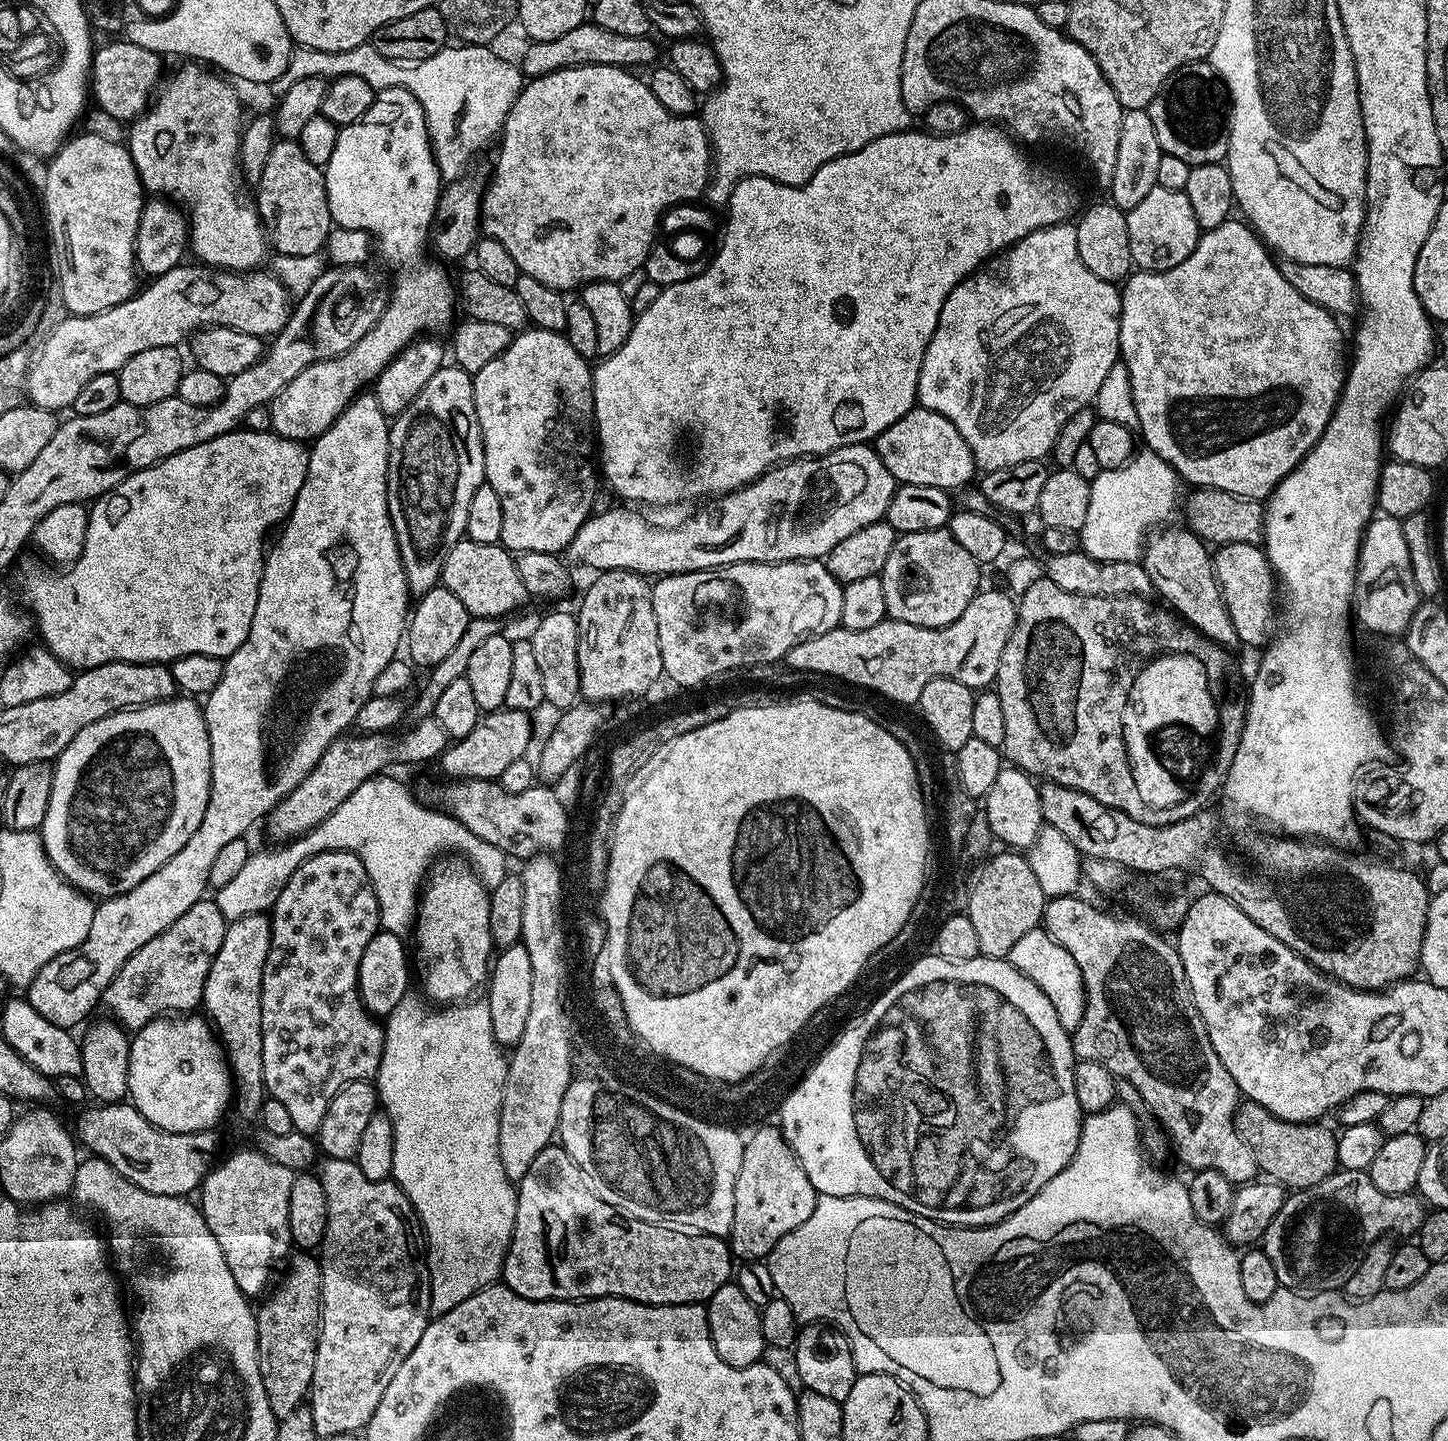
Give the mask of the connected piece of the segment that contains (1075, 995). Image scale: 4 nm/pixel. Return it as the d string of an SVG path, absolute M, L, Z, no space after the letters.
M1043 927L1030 930L1018 942L1014 942L1014 947L1008 951L1006 957L1008 963L1013 964L1018 971L1026 974L1050 998L1054 1010L1058 1014L1058 1020L1068 1033L1073 1033L1076 1027L1082 1022L1082 1014L1086 1010L1086 994L1084 993L1084 983L1082 982L1082 970L1078 970L1078 962L1066 946L1058 946L1054 938L1045 932Z

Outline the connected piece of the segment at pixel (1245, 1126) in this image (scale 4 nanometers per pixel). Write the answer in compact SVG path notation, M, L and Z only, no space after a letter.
M1241 1103L1238 1109L1236 1129L1250 1146L1256 1159L1256 1167L1269 1181L1284 1185L1288 1190L1303 1190L1322 1182L1338 1168L1337 1133L1323 1128L1320 1122L1290 1122L1268 1113L1261 1104Z

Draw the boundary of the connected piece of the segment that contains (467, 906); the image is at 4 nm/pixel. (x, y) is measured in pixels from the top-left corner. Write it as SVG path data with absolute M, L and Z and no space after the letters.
M448 854L433 863L422 891L418 896L418 907L414 921L416 932L416 956L414 952L414 972L420 975L423 995L436 1006L456 1006L467 1001L476 991L485 987L490 975L490 965L494 960L494 945L490 934L490 892L477 876L472 865L459 855Z

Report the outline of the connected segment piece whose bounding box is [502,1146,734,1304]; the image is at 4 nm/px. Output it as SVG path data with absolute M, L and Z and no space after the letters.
M562 1146L544 1148L534 1162L530 1162L530 1170L518 1182L516 1194L516 1221L512 1231L512 1242L508 1246L508 1255L504 1258L502 1269L503 1283L507 1284L514 1294L527 1300L596 1300L599 1296L617 1296L633 1300L639 1304L704 1304L723 1284L729 1283L734 1276L734 1257L729 1241L718 1236L705 1236L691 1230L681 1230L671 1226L648 1224L645 1220L634 1220L617 1209L611 1208L602 1198L593 1192L591 1184L584 1179L583 1172L575 1162L568 1157L568 1152Z

